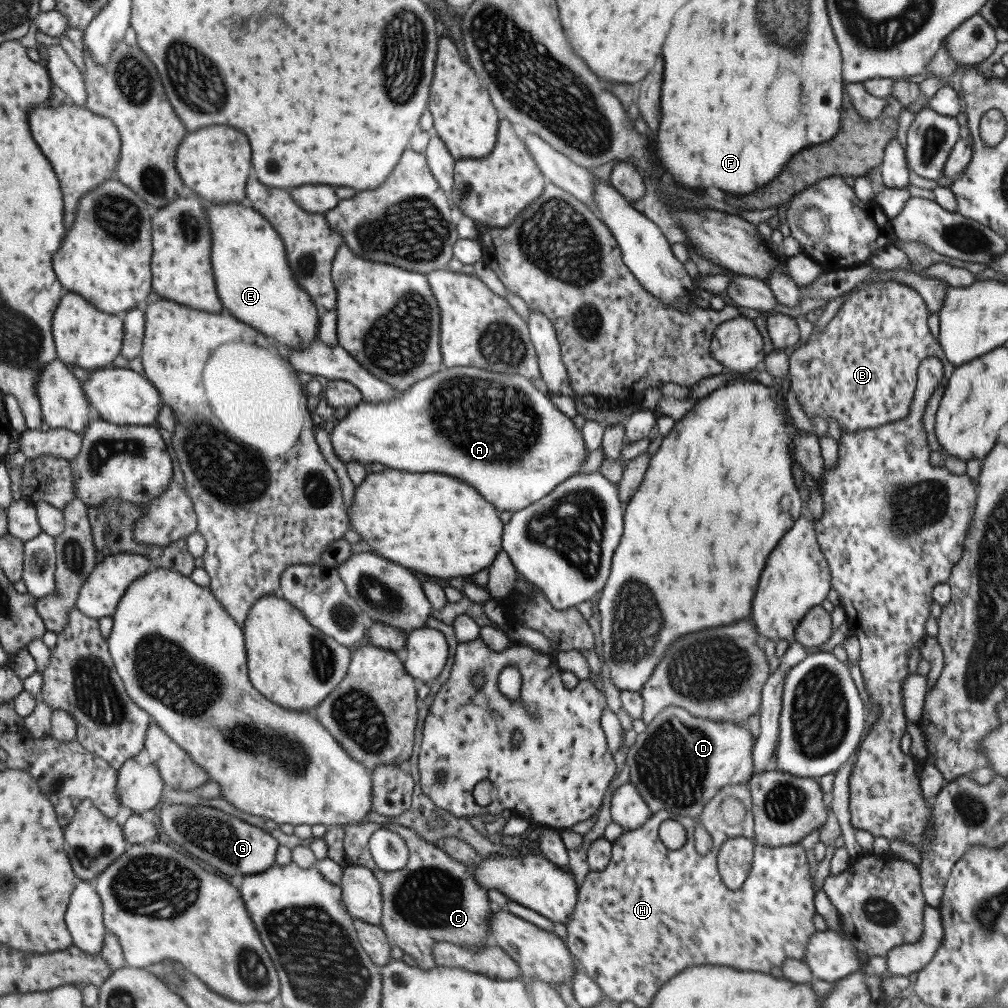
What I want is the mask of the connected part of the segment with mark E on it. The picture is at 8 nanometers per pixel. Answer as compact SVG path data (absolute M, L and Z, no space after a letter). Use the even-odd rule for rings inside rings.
M211 202L209 205L210 207L205 209L205 218L212 236L210 260L213 266L215 290L223 304L222 308L227 308L227 312L243 324L275 339L282 353L291 348L302 348L302 344L307 345L312 342L316 338L317 318L321 315L321 311L292 277L283 243L273 227L269 226L254 208L241 206L239 202L233 204Z

